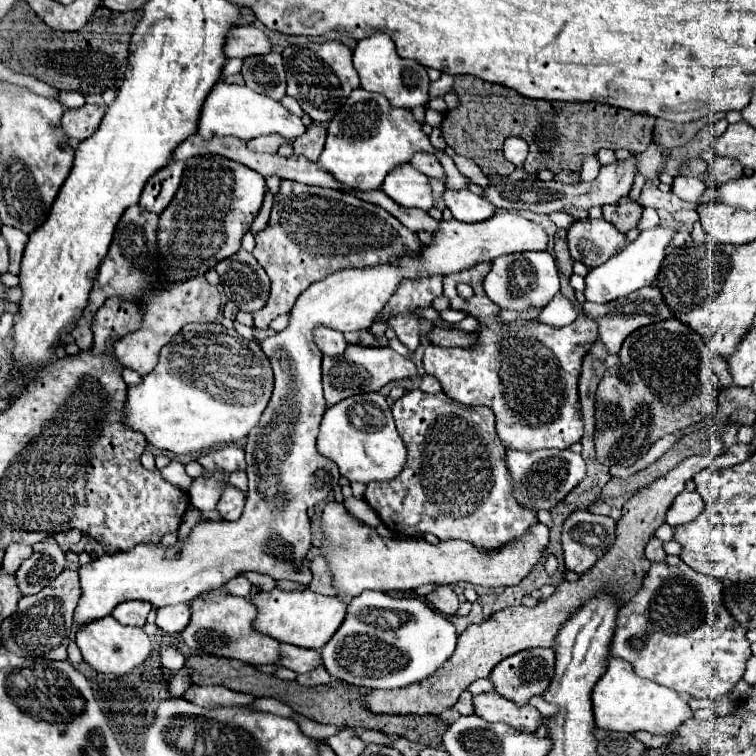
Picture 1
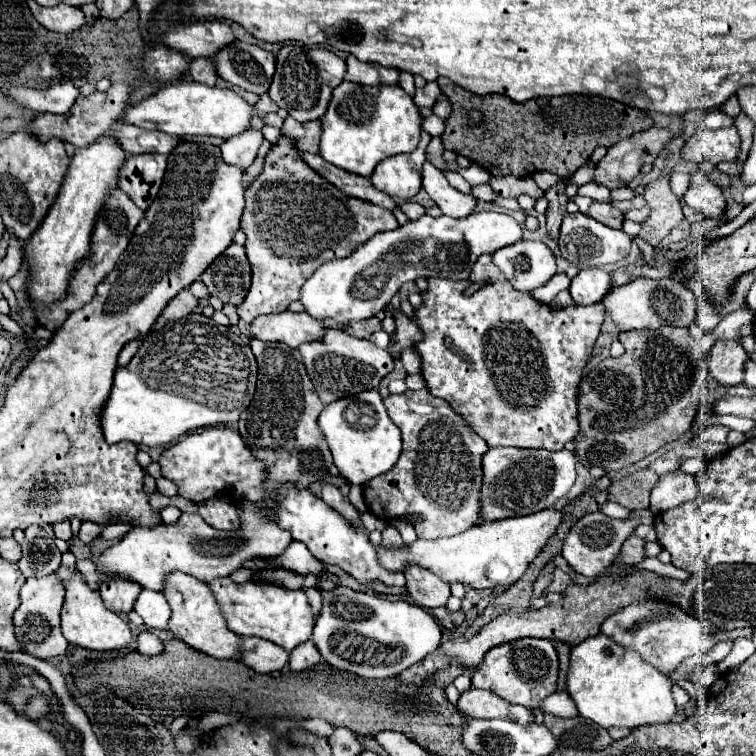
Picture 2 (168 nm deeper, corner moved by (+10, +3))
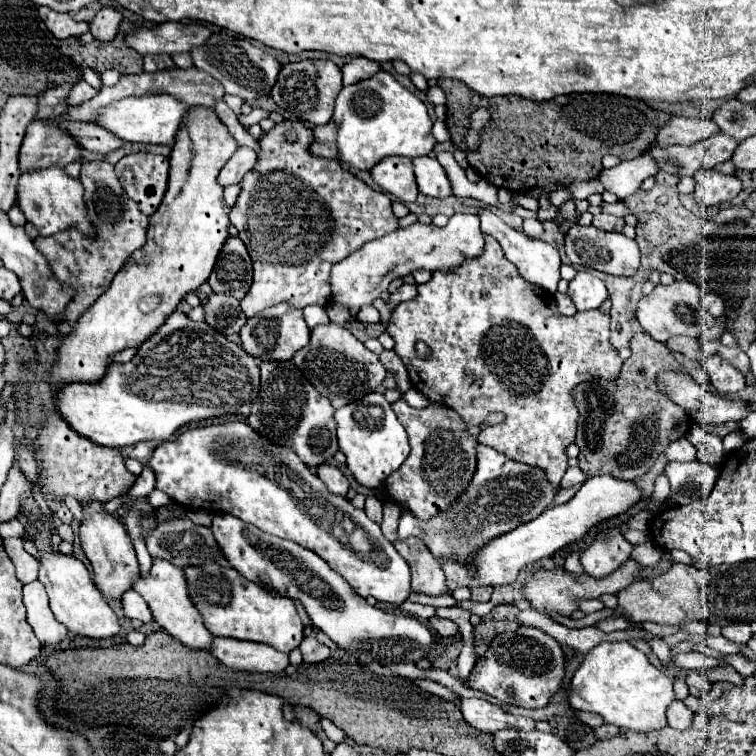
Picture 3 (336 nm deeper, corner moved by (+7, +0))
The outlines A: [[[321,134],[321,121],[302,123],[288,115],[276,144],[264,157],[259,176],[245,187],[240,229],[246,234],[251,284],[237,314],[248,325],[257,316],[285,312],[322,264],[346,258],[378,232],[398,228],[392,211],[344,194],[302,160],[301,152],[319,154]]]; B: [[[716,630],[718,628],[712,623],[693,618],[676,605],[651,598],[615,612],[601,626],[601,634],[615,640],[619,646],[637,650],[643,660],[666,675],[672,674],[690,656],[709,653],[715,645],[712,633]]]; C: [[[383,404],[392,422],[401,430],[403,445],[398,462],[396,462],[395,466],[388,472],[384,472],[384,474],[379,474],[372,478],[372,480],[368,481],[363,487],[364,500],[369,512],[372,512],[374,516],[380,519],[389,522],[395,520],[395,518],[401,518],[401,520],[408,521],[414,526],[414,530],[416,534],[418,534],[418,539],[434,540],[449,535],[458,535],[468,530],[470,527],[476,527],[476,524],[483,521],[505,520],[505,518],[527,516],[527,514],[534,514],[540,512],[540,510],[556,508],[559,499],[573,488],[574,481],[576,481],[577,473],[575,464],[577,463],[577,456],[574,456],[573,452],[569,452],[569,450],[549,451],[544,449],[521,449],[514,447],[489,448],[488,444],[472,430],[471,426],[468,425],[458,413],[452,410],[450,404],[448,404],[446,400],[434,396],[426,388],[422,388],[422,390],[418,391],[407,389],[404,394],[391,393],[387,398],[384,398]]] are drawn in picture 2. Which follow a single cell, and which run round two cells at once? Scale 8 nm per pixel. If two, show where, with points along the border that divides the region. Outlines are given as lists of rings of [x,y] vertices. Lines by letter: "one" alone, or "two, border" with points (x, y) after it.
A: two, border (281, 133), (283, 132), (292, 138), (301, 151)
B: one
C: two, border (489, 448), (481, 456), (480, 462), (482, 475), (478, 492), (478, 512), (483, 520)

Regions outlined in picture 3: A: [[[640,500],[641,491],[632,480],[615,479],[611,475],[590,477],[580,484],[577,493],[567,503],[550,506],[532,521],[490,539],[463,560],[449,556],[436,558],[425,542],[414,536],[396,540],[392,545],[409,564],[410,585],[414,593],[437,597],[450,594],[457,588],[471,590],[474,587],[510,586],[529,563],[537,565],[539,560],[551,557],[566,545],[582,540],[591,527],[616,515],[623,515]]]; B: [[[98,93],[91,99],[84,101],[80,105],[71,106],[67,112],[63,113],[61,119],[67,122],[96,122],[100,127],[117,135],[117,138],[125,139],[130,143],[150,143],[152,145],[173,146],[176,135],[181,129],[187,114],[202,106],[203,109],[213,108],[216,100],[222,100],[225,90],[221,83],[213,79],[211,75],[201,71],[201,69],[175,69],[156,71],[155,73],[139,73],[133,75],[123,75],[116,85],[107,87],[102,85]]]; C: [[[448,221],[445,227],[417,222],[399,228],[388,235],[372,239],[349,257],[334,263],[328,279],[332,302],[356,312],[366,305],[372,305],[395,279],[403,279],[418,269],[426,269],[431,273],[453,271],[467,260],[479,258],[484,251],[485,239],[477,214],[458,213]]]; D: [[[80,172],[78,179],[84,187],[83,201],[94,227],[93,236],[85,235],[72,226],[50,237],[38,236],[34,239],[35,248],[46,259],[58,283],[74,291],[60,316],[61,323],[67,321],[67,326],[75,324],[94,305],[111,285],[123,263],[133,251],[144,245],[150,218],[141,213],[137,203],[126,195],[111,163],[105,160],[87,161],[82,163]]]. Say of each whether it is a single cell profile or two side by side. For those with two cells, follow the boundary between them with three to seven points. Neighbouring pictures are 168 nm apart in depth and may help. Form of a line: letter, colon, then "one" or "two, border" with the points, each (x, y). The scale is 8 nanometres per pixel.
A: two, border (438, 558), (437, 562), (442, 568), (446, 586), (450, 590)
B: two, border (195, 106), (167, 93), (129, 96), (103, 107), (96, 121)
C: one
D: one

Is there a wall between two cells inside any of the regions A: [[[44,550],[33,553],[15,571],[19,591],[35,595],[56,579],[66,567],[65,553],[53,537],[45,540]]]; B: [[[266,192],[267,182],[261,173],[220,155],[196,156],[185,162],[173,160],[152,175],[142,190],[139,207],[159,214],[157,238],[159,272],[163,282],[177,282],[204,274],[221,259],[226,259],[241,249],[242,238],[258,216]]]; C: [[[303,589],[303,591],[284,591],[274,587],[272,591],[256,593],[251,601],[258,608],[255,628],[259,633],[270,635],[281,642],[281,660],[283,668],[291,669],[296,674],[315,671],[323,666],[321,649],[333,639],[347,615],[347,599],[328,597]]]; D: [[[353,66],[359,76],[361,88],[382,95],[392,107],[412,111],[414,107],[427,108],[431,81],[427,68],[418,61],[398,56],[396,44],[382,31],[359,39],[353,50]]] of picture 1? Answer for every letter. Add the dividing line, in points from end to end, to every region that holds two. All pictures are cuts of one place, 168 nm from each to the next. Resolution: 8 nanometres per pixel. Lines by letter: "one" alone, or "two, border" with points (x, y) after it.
A: one
B: two, border (185, 162), (179, 186), (171, 201), (161, 211), (161, 214)
C: two, border (281, 644), (285, 642), (320, 650)
D: one

